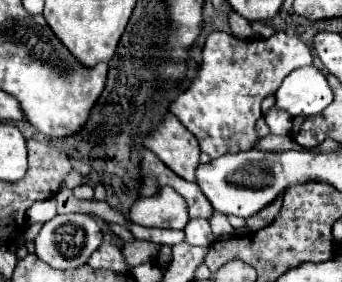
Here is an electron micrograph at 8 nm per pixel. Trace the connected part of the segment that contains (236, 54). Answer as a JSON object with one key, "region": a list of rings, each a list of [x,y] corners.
{"region":[[[212,31],[202,47],[202,63],[196,77],[190,87],[170,103],[170,111],[198,139],[202,153],[210,155],[210,159],[248,151],[258,141],[254,125],[262,117],[262,101],[280,87],[290,71],[304,65],[312,65],[310,47],[284,31],[268,39],[256,37],[248,41],[224,31]]]}

